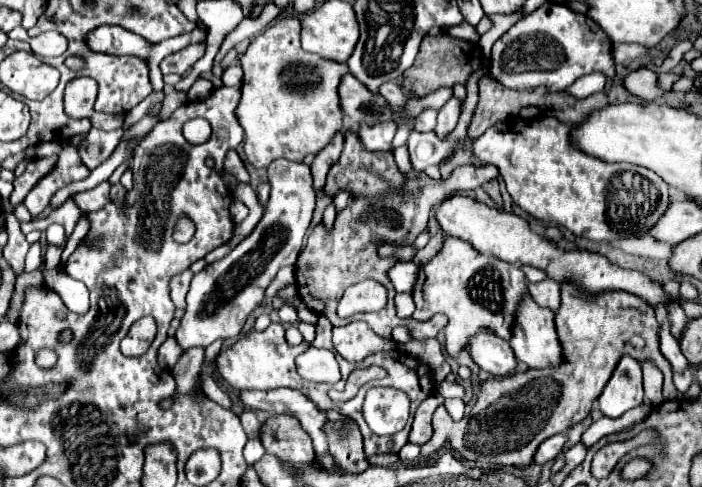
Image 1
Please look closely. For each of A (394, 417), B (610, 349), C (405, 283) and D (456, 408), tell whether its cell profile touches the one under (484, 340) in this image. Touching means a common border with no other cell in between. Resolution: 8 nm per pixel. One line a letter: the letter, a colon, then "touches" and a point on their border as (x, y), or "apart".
A: apart
B: touches (500, 376)
C: apart
D: apart

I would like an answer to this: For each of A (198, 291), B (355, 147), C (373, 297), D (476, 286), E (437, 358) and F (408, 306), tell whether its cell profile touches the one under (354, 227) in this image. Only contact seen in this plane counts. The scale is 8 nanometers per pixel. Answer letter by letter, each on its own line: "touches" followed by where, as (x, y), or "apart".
A: touches (298, 254)
B: touches (384, 192)
C: touches (363, 281)
D: touches (431, 317)
E: touches (424, 340)
F: touches (396, 311)

